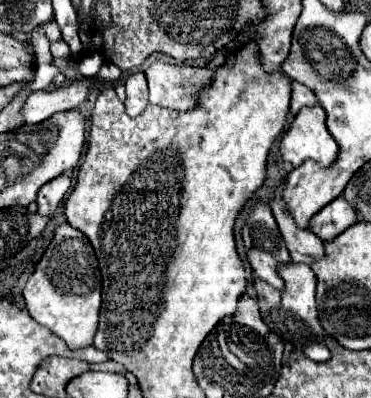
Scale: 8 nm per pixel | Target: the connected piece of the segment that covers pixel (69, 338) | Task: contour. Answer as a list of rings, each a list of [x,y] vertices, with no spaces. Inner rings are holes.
[[[61,224],[55,230],[55,236],[33,276],[23,288],[23,298],[27,302],[29,314],[53,334],[63,338],[69,348],[77,350],[91,346],[99,324],[101,272],[89,238],[71,224]]]

